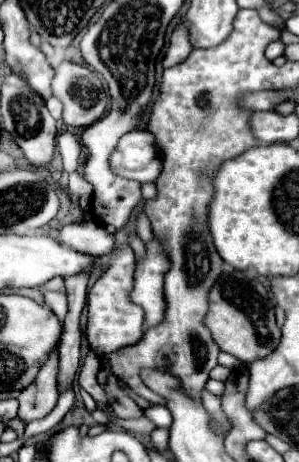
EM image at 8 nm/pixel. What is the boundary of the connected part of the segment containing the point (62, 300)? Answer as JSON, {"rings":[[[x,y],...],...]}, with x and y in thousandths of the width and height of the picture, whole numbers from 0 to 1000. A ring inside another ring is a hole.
{"rings":[[[151,632],[151,662],[191,680],[191,688],[211,697],[224,680],[224,636],[217,632]]]}

